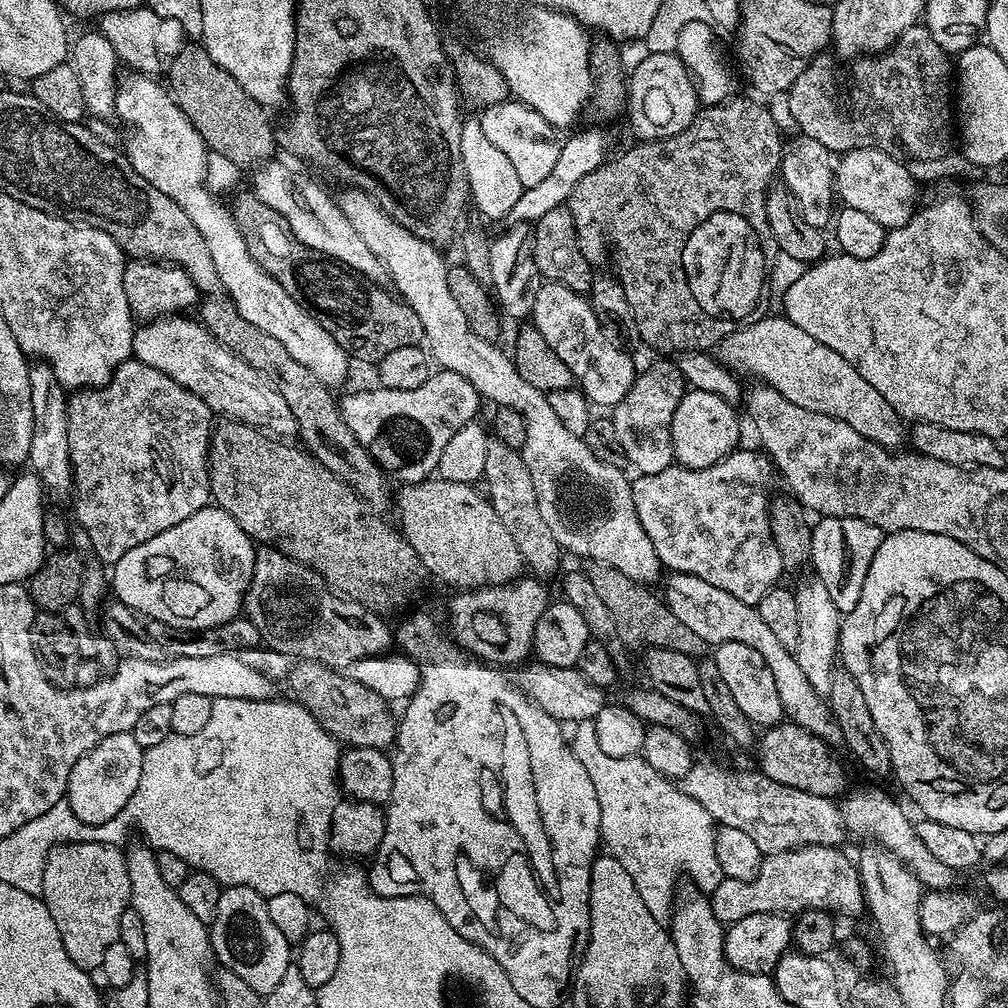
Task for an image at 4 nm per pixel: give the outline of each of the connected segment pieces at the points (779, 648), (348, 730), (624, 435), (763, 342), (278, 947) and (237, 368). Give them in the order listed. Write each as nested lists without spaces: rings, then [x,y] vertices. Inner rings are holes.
[[[672,572],[669,577],[664,584],[662,599],[683,625],[690,626],[709,646],[742,642],[758,650],[762,658],[766,658],[766,664],[774,674],[774,682],[782,698],[785,717],[791,723],[816,735],[818,739],[827,742],[841,739],[840,726],[833,715],[829,701],[810,684],[796,661],[796,653],[786,650],[786,646],[782,646],[782,642],[778,642],[778,637],[770,631],[770,626],[762,622],[759,607],[738,602],[734,594],[726,594],[726,590],[718,590],[718,586],[710,586],[710,582],[702,582],[702,578],[685,572]]]
[[[297,659],[288,676],[288,684],[296,691],[295,699],[324,725],[334,739],[348,748],[374,747],[388,750],[396,743],[398,720],[390,709],[389,701],[361,682],[352,681],[340,670],[328,668],[317,660]]]
[[[660,358],[657,364],[652,364],[648,369],[641,371],[632,384],[632,389],[611,409],[612,432],[616,435],[616,444],[624,451],[624,456],[637,469],[639,475],[649,476],[658,474],[662,470],[673,467],[674,459],[672,452],[671,430],[672,415],[683,398],[686,391],[686,381],[675,363],[668,358]]]
[[[777,314],[768,316],[756,322],[751,321],[736,329],[730,335],[722,338],[717,343],[717,359],[726,368],[740,372],[748,372],[752,378],[759,378],[763,383],[777,389],[787,401],[793,402],[796,406],[803,406],[816,413],[826,414],[828,417],[838,418],[839,421],[846,421],[851,429],[862,433],[866,438],[881,444],[889,450],[899,449],[899,444],[906,440],[906,428],[886,398],[879,394],[870,382],[866,382],[861,372],[846,359],[842,358],[837,351],[831,350],[825,343],[818,342],[816,338],[807,334],[801,327],[794,326],[787,317]]]
[[[228,886],[221,891],[218,914],[210,921],[210,939],[212,956],[261,994],[274,990],[290,965],[290,946],[270,918],[267,899],[246,886]]]
[[[161,318],[144,322],[132,337],[132,355],[154,370],[162,370],[178,386],[190,390],[213,413],[221,417],[240,420],[251,428],[258,428],[277,438],[297,435],[294,414],[286,406],[282,394],[274,390],[264,377],[258,375],[246,362],[242,362],[224,344],[217,342],[208,329],[195,319]]]

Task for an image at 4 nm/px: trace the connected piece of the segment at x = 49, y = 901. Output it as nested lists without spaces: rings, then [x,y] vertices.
[[[94,842],[52,847],[45,860],[41,890],[66,954],[79,968],[99,970],[106,950],[119,941],[122,914],[130,907],[132,898],[124,852],[111,844]]]

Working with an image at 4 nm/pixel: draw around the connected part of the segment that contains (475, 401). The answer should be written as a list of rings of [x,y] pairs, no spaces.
[[[439,369],[429,373],[426,382],[414,390],[390,390],[388,387],[373,386],[368,390],[356,390],[340,398],[338,407],[342,413],[346,426],[350,428],[359,441],[363,444],[376,435],[376,428],[381,427],[380,420],[384,420],[384,412],[396,412],[396,408],[448,408],[452,412],[452,432],[456,434],[462,426],[473,423],[478,412],[482,397],[477,389],[466,378],[454,371]]]

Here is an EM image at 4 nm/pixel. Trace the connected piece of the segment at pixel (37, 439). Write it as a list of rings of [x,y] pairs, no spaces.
[[[43,362],[29,367],[30,406],[33,408],[33,440],[30,442],[27,463],[31,471],[43,481],[43,487],[49,493],[57,492],[64,496],[73,491],[74,473],[70,462],[70,438],[68,437],[68,396],[61,387],[54,370]]]

